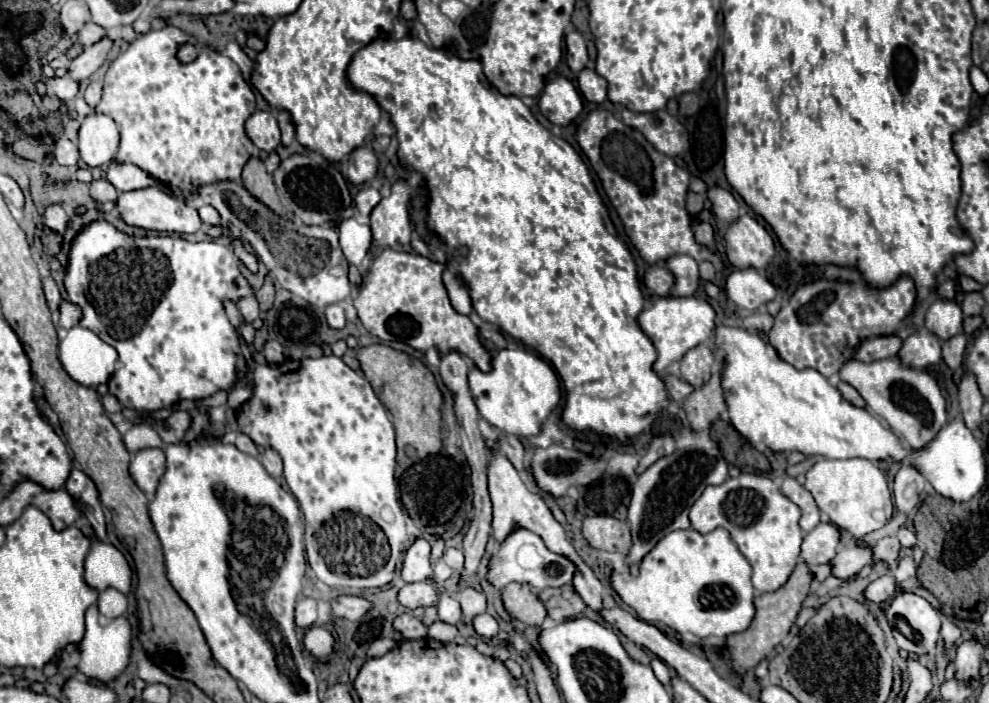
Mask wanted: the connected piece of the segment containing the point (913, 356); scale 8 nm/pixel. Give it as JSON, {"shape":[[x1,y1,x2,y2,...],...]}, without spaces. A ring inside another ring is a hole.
{"shape":[[918,331,904,339,904,349,900,349,898,357,904,361,904,365,928,369,942,361,942,345,934,333]]}

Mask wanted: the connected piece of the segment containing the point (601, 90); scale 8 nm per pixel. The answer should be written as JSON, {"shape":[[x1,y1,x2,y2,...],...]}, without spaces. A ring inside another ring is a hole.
{"shape":[[584,67,578,73,578,89,592,103,602,103,606,99,606,93,608,93,606,79,600,77,592,67]]}

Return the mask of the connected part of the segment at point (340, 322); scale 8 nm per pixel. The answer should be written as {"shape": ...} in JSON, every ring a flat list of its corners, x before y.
{"shape":[[328,305,326,307,326,321,330,329,344,329,346,327,346,317,344,317,344,309,340,305]]}

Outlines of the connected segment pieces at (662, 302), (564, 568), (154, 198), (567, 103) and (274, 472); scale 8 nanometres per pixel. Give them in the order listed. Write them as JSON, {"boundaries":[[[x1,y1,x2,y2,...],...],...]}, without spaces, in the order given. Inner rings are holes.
{"boundaries":[[[660,297,644,313,640,313,640,327,656,345,658,359,654,369,662,373,670,363,678,361,688,349,708,341,716,329,716,311,706,299,698,297]],[[516,529,512,537,506,537,506,541,500,543,492,567,488,571,488,579,496,589,512,581,518,581,518,583,530,583,532,589,540,593,546,587,562,587,566,583,572,583,574,573,576,573,576,563,572,559,568,559,566,555,552,553,536,533,528,533,526,529]],[[146,187,136,189,128,193,118,195,118,209,122,219,128,225,142,227,142,229,154,229,154,231,176,231,176,233,196,233,202,229,202,219,198,215,198,209,164,193,158,187]],[[554,75,546,81,538,99,538,107,548,121,566,127,580,115,582,97,566,77]],[[266,447,266,451,260,455,260,463,266,467,266,471,272,477,276,477,276,479,282,477,282,459,272,447]]]}

